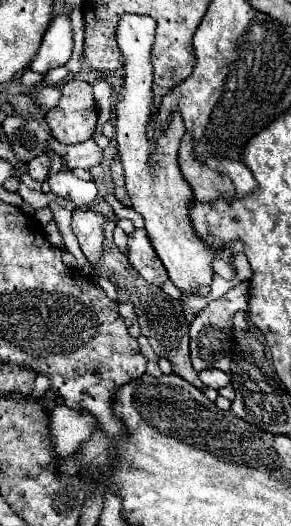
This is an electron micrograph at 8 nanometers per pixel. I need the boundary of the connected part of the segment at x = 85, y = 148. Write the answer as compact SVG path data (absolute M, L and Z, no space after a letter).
M53 136L49 138L49 148L59 154L65 164L73 170L73 168L91 168L97 166L97 162L103 162L103 150L97 146L95 140L87 140L83 144L75 144L75 146L65 146L61 142L57 142Z

